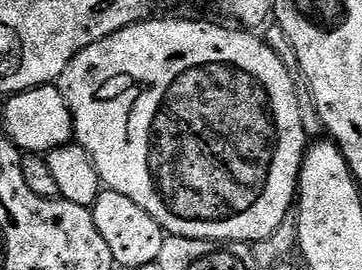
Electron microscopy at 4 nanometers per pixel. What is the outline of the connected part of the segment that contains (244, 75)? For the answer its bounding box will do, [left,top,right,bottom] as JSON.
[58,17,308,243]

